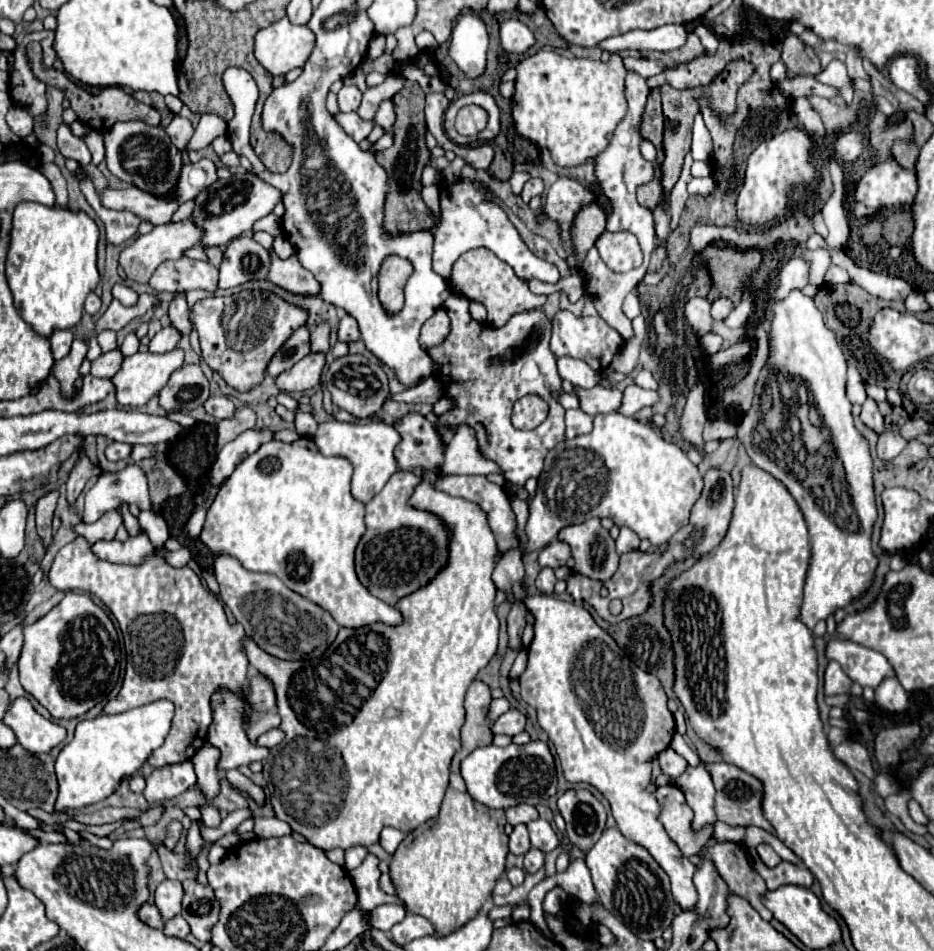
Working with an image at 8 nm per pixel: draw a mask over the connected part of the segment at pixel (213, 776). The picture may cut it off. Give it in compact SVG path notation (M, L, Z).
M212 745L202 747L202 749L192 757L194 771L196 771L196 777L198 777L196 787L200 789L200 793L202 793L206 799L214 799L214 797L220 793L222 773L220 773L220 769L218 769L218 761L220 761L220 751L218 751L216 747L212 747Z

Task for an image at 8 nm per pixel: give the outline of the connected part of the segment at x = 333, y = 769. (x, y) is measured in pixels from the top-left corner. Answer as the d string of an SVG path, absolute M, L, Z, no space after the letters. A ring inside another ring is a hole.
M410 411L406 413L404 417L396 419L392 423L396 427L396 431L402 435L402 441L396 445L396 463L398 463L398 469L400 471L410 471L414 475L420 477L420 483L416 485L412 497L408 499L408 503L420 511L428 511L432 515L436 515L444 527L448 529L448 561L444 565L444 569L440 569L436 573L436 577L420 587L420 591L414 591L414 593L420 593L420 601L402 601L402 607L404 607L404 623L402 625L396 625L396 627L388 627L386 623L372 623L372 625L366 625L366 627L360 627L360 629L340 629L336 641L330 645L328 653L326 653L326 665L330 669L330 681L324 681L324 677L320 675L320 669L310 669L310 681L314 687L310 687L310 691L290 691L290 661L282 661L278 657L272 657L268 655L266 651L262 651L250 637L244 637L244 653L248 655L248 663L250 667L254 667L258 673L262 673L272 685L274 685L274 693L276 693L276 707L278 707L278 713L282 717L282 725L280 729L286 733L284 741L276 747L270 749L270 755L266 759L266 765L264 765L264 779L268 783L268 791L270 791L270 805L274 809L274 815L276 819L288 823L292 827L292 831L300 833L306 837L306 841L322 851L332 851L332 849L342 849L342 851L348 851L356 845L360 847L368 847L368 845L374 845L380 841L380 833L384 827L394 827L394 829L400 829L404 833L410 833L414 831L416 827L420 827L422 823L426 823L428 819L436 817L438 815L438 809L440 809L440 803L444 799L444 793L448 789L448 775L450 775L450 763L452 763L452 757L461 748L460 731L462 725L464 725L464 695L470 687L470 683L476 679L478 671L482 667L486 667L490 663L490 659L496 655L496 649L498 649L498 629L500 629L500 621L496 617L496 605L494 605L494 597L496 597L496 585L492 581L492 571L494 567L500 563L502 555L498 551L498 545L496 545L496 539L492 535L492 529L488 527L488 517L486 513L472 501L466 501L466 499L460 499L460 497L452 497L440 489L436 489L436 481L438 477L442 477L440 473L440 467L444 463L444 453L446 453L446 443L444 443L444 437L442 433L438 431L436 425L432 425L424 415L416 413L416 411ZM394 707L398 711L398 715L388 715L388 709Z

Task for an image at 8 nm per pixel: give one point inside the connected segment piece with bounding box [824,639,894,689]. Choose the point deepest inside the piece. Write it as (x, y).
(868, 667)

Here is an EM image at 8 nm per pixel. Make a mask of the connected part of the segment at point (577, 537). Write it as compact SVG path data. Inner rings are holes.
M588 519L580 525L564 527L558 533L558 539L566 541L572 549L576 561L576 571L592 579L610 579L618 569L616 543L610 537L608 529L600 525L600 519Z

